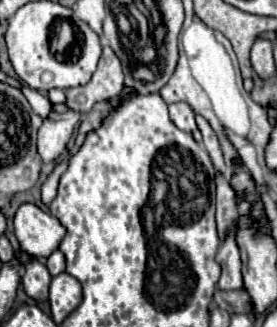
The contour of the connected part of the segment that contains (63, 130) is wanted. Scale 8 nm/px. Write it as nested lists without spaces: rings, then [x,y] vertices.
[[[51,111],[43,120],[37,138],[37,150],[43,163],[53,162],[62,155],[80,119],[82,113],[78,111],[66,111],[66,113]]]

